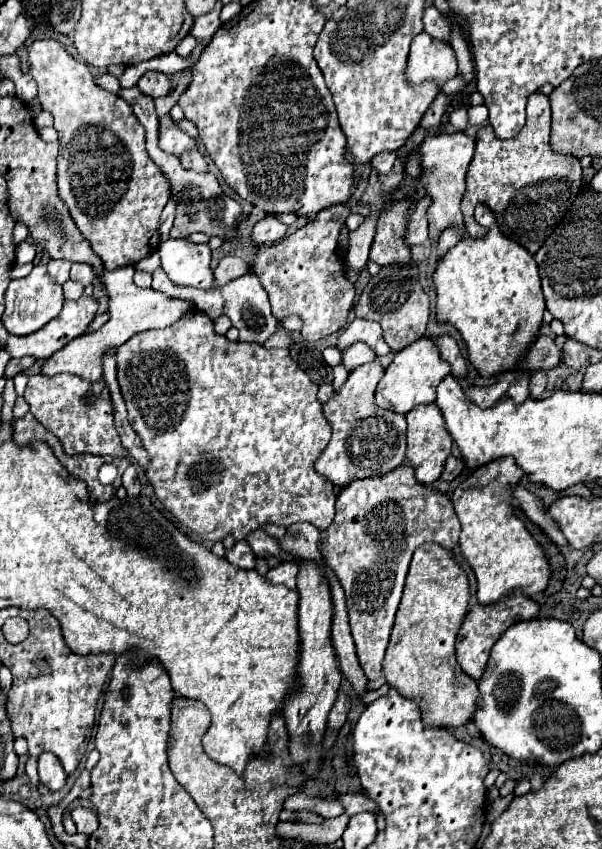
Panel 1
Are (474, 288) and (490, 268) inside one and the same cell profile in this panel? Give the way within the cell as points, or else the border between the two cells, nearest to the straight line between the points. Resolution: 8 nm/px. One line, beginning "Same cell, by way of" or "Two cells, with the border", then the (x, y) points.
Same cell, by way of (482, 281)

